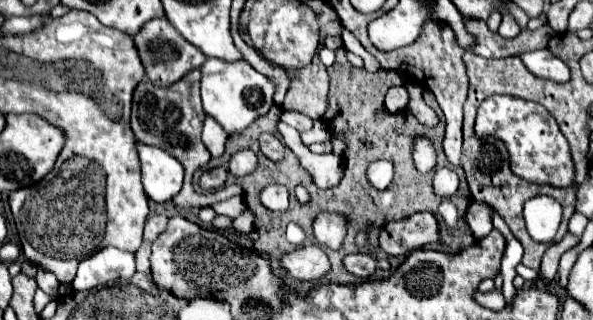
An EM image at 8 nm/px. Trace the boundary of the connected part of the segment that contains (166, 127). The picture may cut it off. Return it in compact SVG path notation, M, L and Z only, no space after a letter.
M200 69L190 71L186 77L180 79L180 83L174 83L170 87L154 87L146 81L146 83L140 83L134 91L132 129L134 129L136 139L140 143L164 149L166 153L170 153L184 165L184 171L186 171L184 187L172 199L178 207L206 207L206 205L214 205L218 201L226 201L226 199L242 193L242 189L238 185L228 185L220 191L212 191L212 193L204 193L204 195L200 195L192 189L192 175L198 169L206 167L208 157L210 157L210 153L206 151L206 147L200 141L204 117L206 115L204 115L204 109L200 103Z

